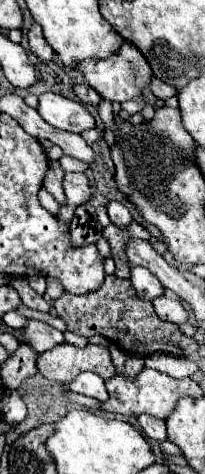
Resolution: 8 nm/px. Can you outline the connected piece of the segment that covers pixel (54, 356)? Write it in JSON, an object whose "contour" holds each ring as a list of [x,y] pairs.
{"contour":[[[60,343],[42,353],[36,365],[46,379],[58,383],[70,383],[84,371],[92,371],[102,379],[110,379],[116,373],[110,361],[110,353],[102,345],[76,347],[70,343]]]}

